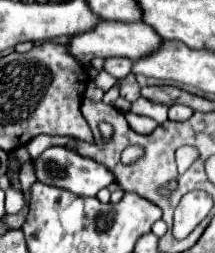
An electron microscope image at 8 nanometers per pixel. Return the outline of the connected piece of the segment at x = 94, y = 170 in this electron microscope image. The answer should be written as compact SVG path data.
M48 147L38 159L32 161L32 165L34 165L36 181L40 181L44 185L68 189L82 197L94 197L102 187L116 183L116 177L102 163L98 163L90 157L82 157L74 149L66 149L66 147Z

